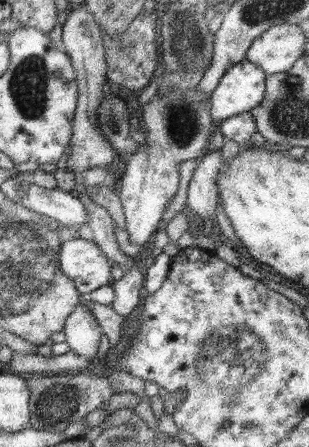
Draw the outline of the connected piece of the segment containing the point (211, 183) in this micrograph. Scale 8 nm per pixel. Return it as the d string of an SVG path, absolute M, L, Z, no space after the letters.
M221 151L205 153L189 182L185 211L191 212L201 224L203 224L202 220L209 220L215 214L220 195L218 172L222 166L224 160Z

